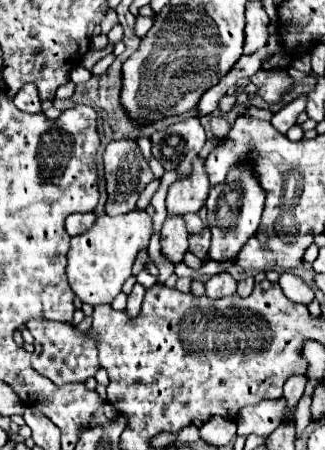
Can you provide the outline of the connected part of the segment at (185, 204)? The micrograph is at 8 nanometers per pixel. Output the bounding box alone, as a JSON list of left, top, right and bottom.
[167,159,209,215]

